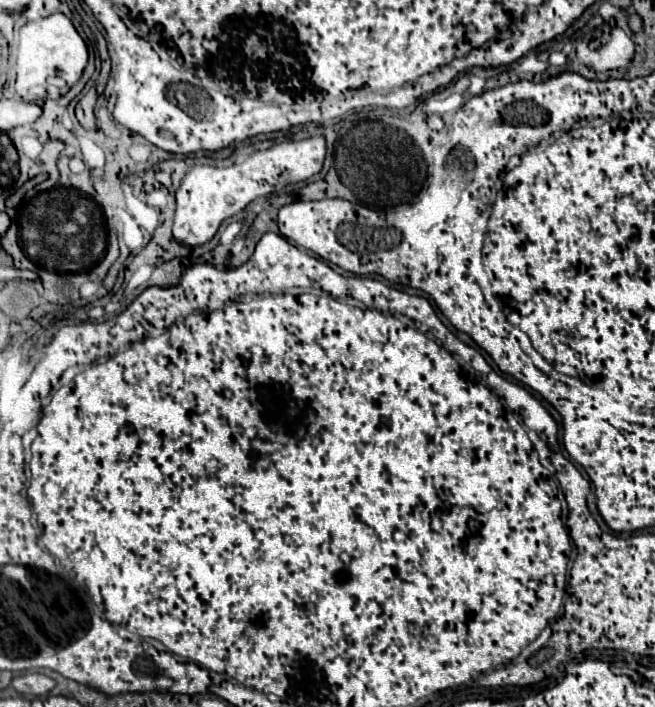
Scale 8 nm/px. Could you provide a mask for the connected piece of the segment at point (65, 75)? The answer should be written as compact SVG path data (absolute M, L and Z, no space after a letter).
M50 14L20 28L16 52L16 82L14 88L22 100L36 102L40 98L60 98L82 76L89 58L89 50L72 22L64 14Z

